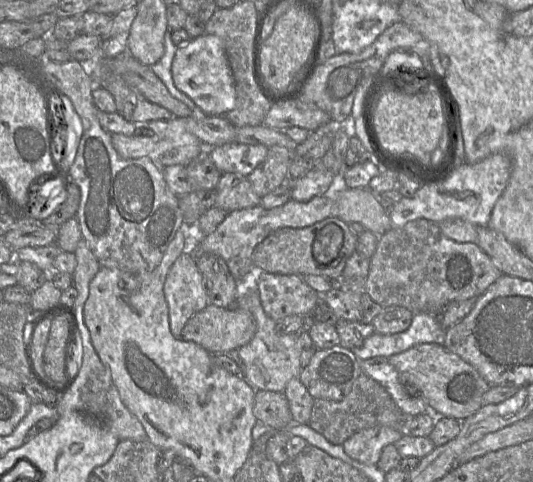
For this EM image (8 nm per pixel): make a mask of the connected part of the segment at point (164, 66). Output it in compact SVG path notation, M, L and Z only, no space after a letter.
M169 30L164 35L164 48L165 52L163 57L157 63L150 66L151 70L164 83L169 93L174 98L178 99L190 108L194 112L193 114L201 114L199 113L199 109L194 101L180 91L173 81L171 69L177 46L172 42L172 32Z

